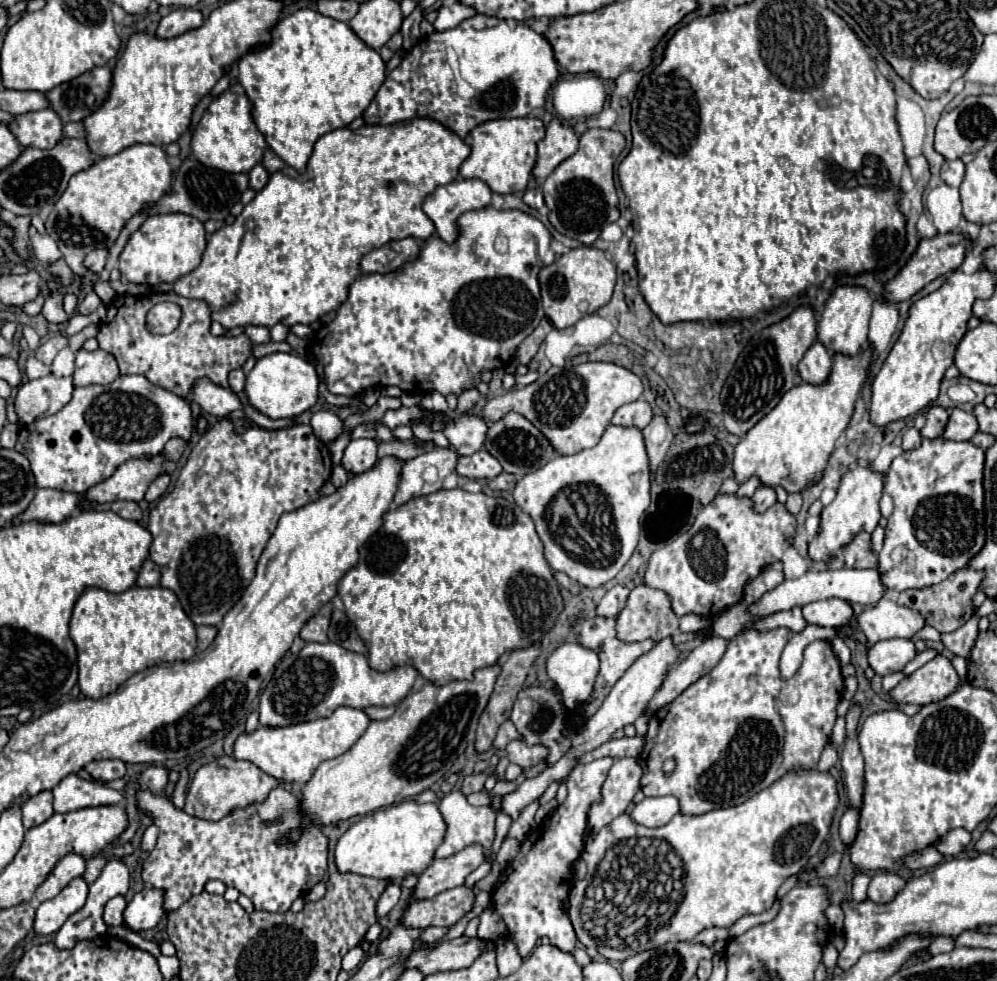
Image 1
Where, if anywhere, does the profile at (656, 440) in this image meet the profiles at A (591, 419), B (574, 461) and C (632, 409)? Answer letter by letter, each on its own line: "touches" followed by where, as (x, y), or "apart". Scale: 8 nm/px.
A: apart
B: touches (647, 453)
C: touches (648, 422)

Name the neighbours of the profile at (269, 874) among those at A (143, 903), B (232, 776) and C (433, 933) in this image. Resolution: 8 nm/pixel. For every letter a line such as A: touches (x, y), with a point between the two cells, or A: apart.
A: touches (163, 894)
B: touches (236, 808)
C: apart

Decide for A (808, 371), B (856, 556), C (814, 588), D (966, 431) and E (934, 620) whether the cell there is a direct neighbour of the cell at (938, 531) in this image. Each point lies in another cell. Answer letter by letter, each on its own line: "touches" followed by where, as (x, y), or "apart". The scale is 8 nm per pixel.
A: apart
B: touches (877, 560)
C: touches (881, 581)
D: touches (955, 440)
E: touches (929, 585)

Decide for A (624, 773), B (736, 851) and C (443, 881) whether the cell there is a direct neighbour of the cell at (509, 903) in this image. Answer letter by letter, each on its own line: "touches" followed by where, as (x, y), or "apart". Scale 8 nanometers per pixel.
A: touches (599, 799)
B: touches (573, 929)
C: apart

